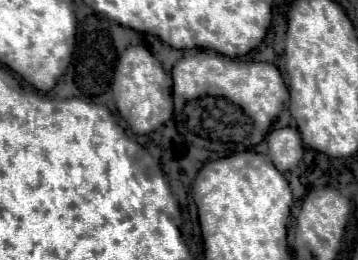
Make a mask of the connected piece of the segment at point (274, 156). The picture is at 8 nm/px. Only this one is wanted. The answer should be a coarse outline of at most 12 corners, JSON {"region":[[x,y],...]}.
{"region":[[294,126],[268,134],[268,156],[280,172],[298,166],[304,154]]}

